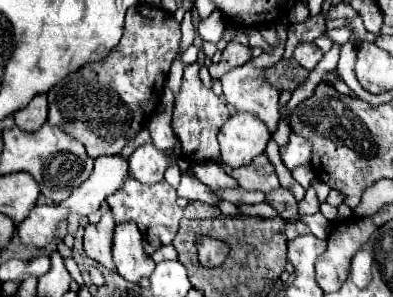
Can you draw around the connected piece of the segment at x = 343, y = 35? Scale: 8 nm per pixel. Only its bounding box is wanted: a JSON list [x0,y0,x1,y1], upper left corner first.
[326,27,352,45]

